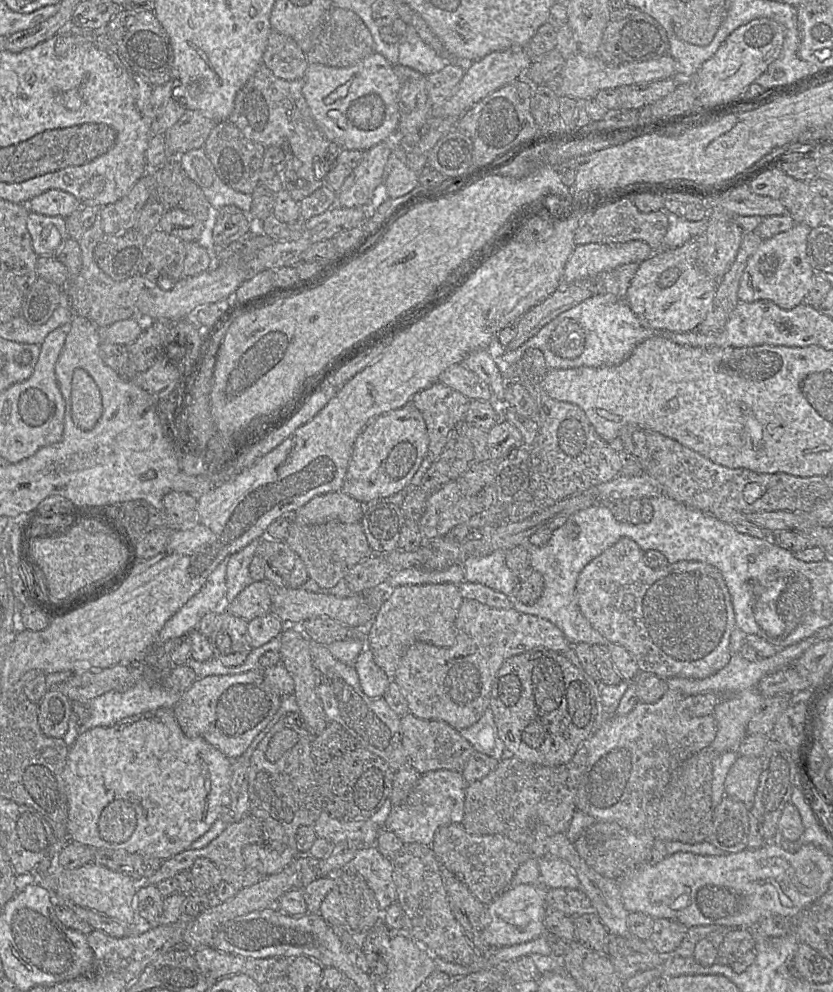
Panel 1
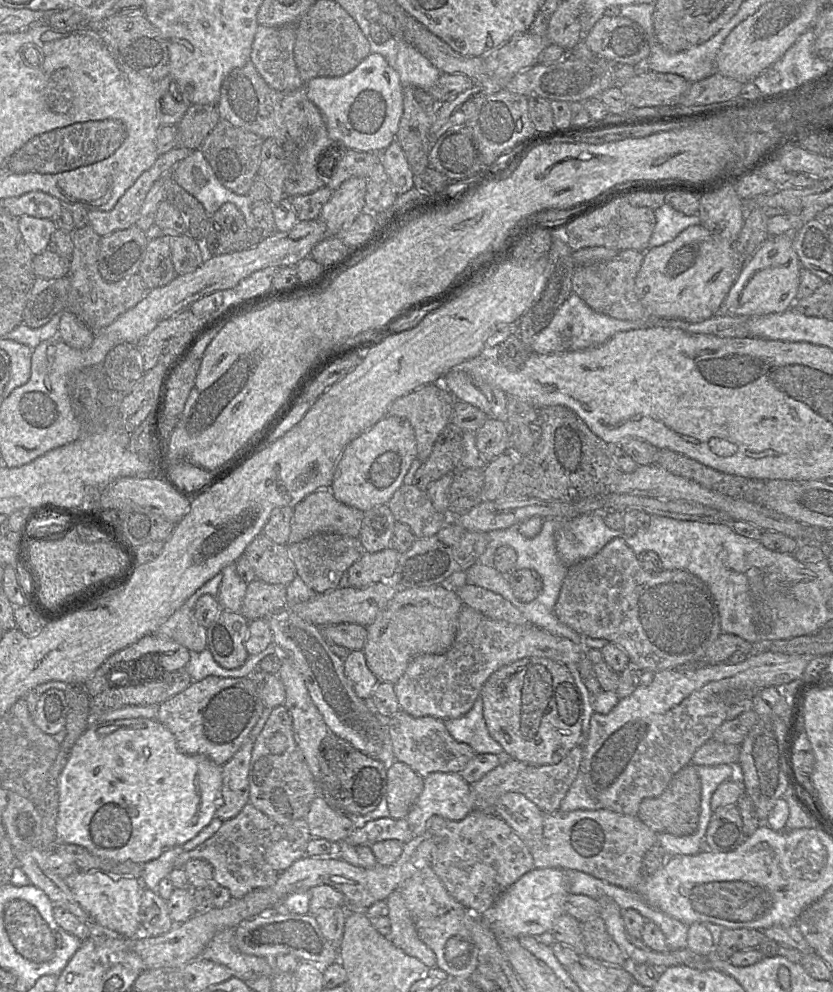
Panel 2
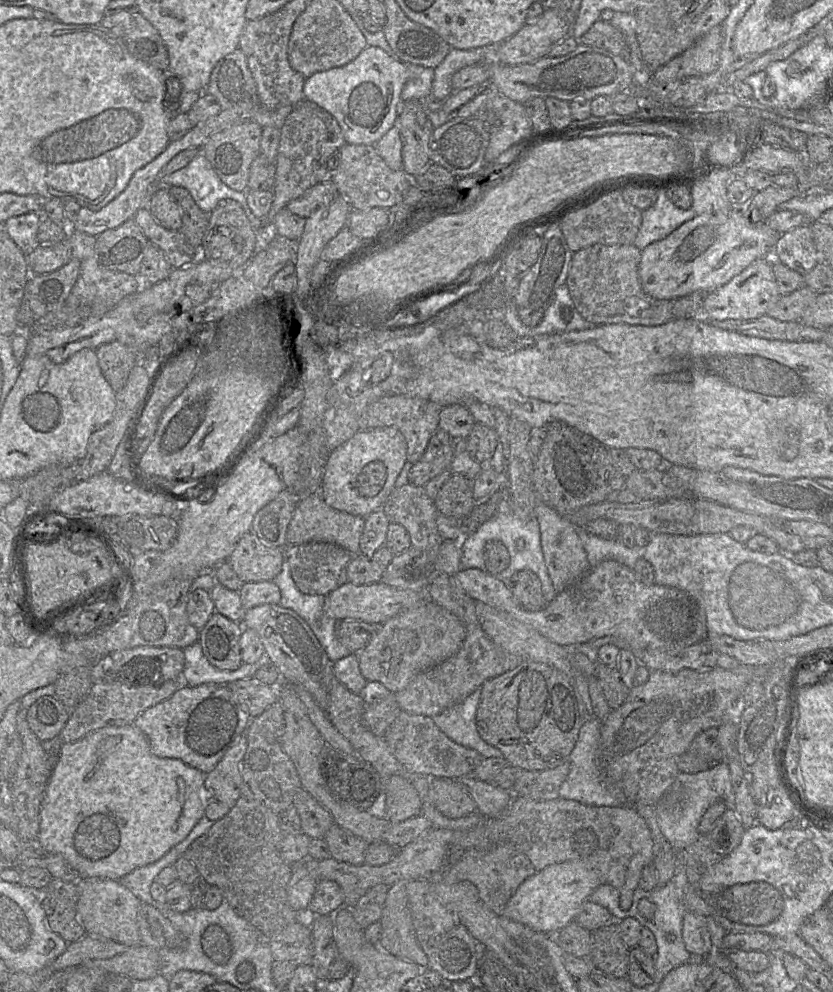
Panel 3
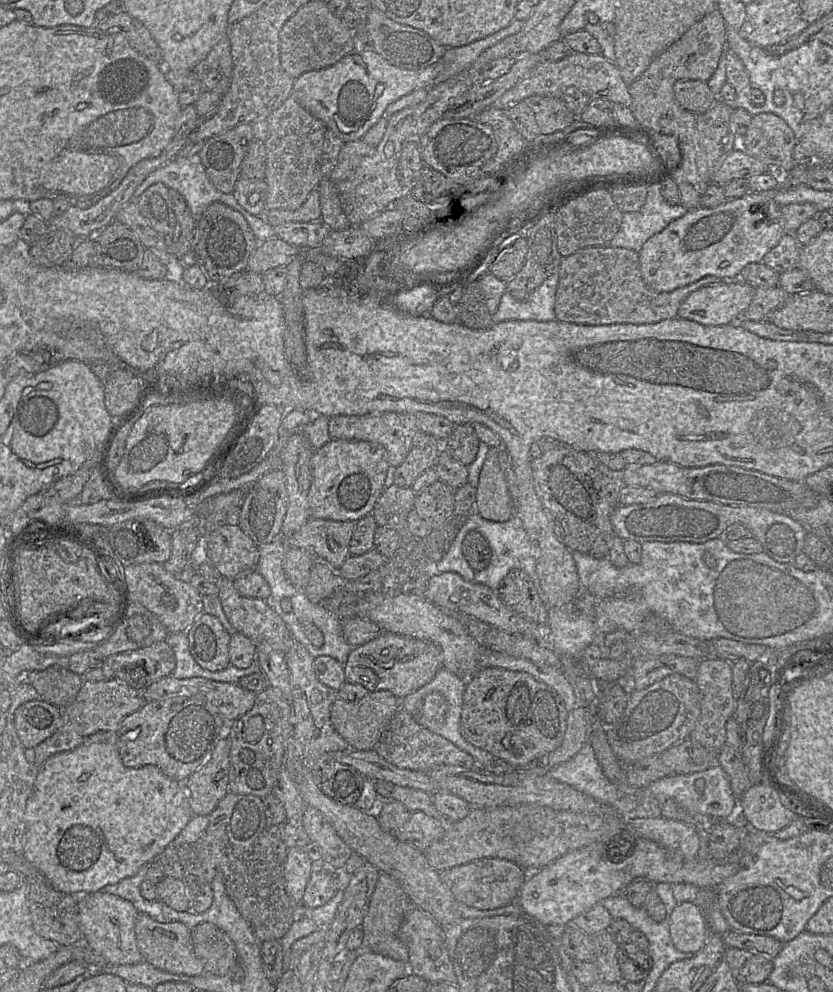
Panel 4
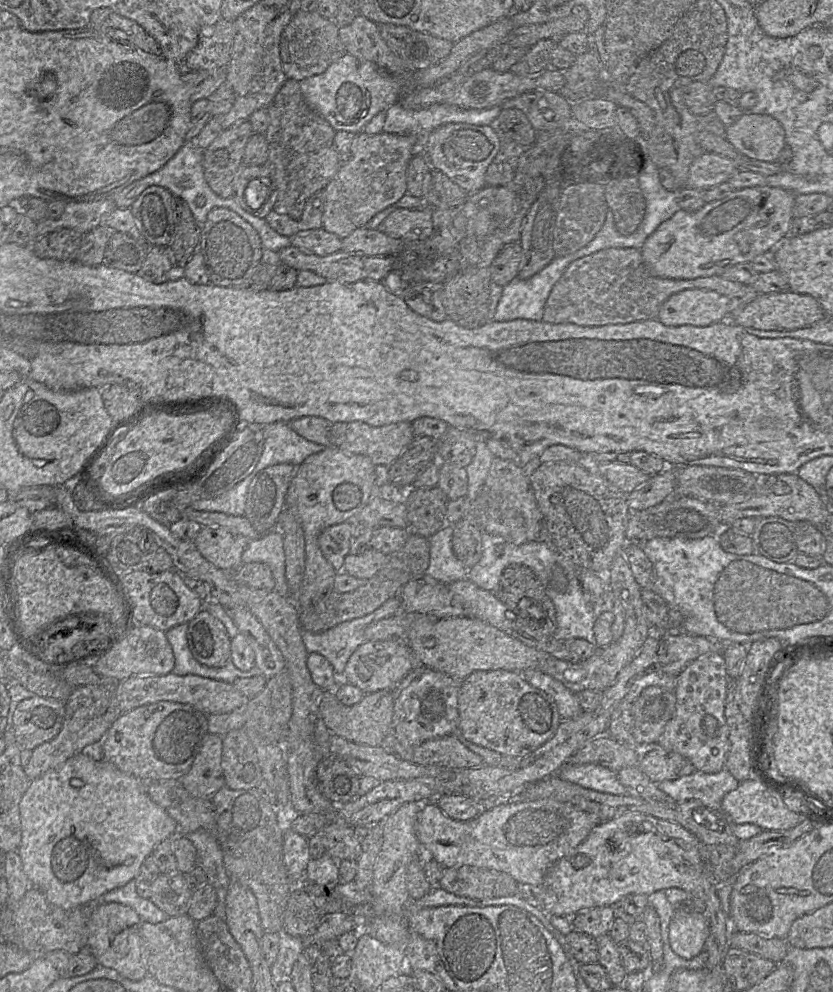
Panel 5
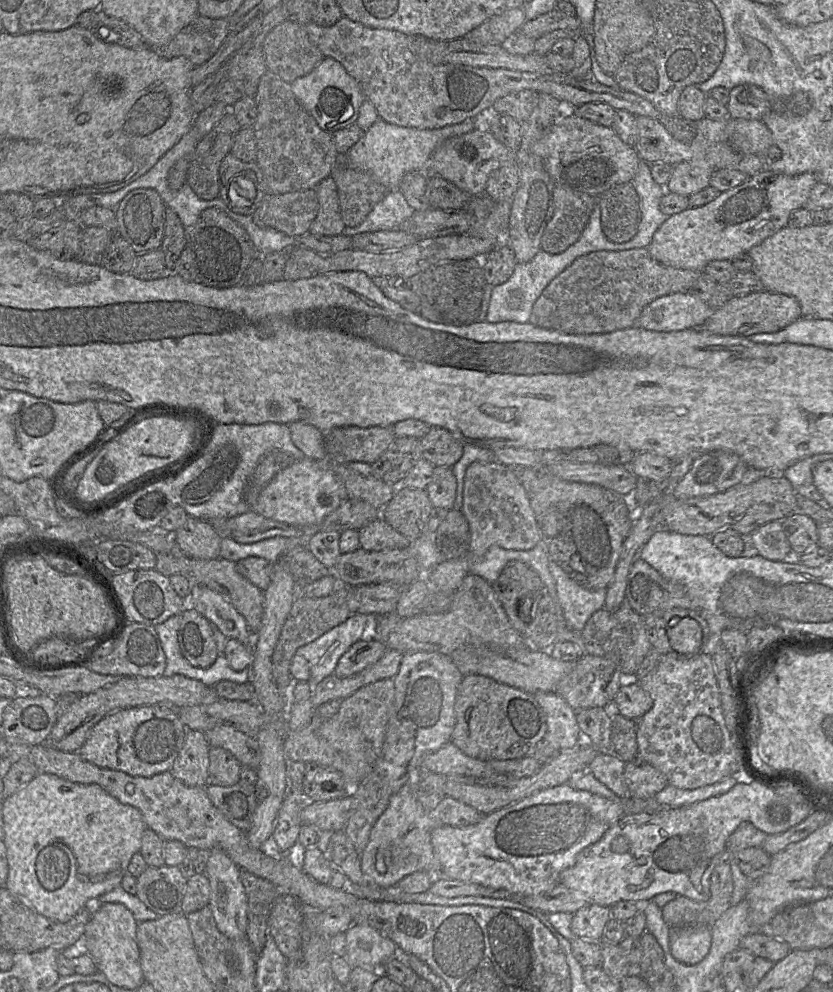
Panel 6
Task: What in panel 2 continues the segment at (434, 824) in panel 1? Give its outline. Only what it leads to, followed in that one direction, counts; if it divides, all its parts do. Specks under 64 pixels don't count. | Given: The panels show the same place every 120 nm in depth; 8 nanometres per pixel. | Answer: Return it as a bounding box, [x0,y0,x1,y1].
[406,772,473,836]

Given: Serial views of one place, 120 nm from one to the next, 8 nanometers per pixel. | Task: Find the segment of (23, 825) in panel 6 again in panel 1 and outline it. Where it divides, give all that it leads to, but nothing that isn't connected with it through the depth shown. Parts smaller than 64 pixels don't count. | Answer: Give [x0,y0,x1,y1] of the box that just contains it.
[62,708,231,861]

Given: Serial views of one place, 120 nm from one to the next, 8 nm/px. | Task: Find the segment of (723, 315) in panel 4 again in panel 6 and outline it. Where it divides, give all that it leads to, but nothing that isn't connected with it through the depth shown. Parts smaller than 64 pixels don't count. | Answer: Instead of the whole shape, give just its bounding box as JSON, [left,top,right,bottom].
[634,293,714,332]

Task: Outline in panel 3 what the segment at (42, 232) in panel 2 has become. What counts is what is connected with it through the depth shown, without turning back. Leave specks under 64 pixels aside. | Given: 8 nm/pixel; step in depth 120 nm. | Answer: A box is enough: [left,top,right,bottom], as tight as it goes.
[3,212,42,256]

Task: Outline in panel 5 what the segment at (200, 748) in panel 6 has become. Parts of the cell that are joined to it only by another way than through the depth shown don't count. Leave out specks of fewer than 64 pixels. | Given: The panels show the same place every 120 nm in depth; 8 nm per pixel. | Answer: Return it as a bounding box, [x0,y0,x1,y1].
[178,733,225,799]

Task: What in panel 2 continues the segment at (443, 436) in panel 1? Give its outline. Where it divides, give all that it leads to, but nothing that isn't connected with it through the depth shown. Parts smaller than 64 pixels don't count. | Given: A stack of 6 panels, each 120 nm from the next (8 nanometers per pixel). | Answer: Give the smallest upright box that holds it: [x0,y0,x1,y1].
[387,381,455,460]

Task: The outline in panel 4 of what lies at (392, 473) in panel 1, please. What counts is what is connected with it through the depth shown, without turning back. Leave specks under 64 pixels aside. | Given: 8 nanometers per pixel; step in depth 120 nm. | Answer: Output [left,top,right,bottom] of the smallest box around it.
[307,439,389,521]

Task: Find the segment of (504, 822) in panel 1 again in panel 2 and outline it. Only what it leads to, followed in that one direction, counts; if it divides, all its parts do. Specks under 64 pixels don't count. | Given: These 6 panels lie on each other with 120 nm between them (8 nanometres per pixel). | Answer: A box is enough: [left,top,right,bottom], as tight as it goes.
[471,746,583,814]

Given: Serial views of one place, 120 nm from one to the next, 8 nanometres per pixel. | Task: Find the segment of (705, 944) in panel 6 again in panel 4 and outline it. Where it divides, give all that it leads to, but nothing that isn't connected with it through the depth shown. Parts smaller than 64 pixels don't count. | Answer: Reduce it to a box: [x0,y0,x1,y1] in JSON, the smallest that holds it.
[670,902,708,953]

